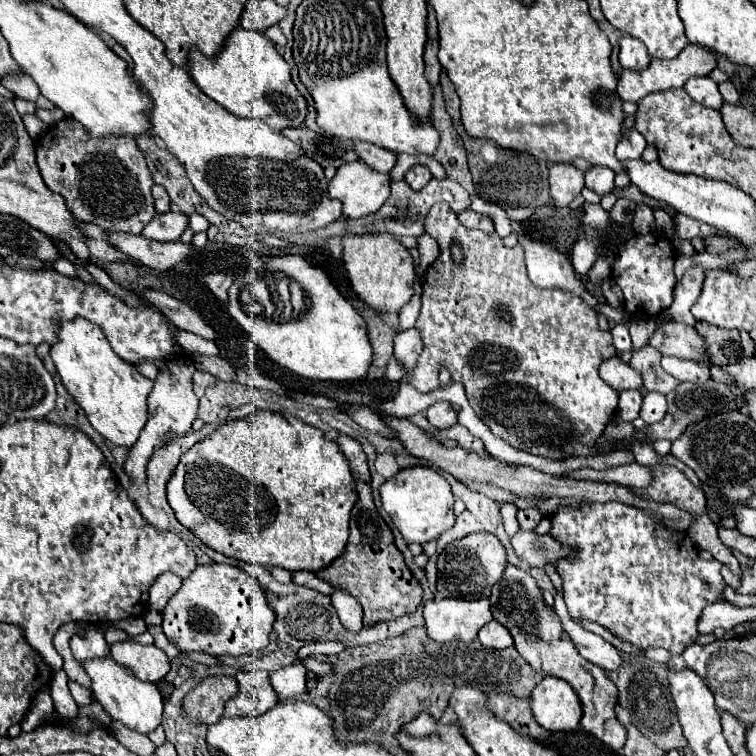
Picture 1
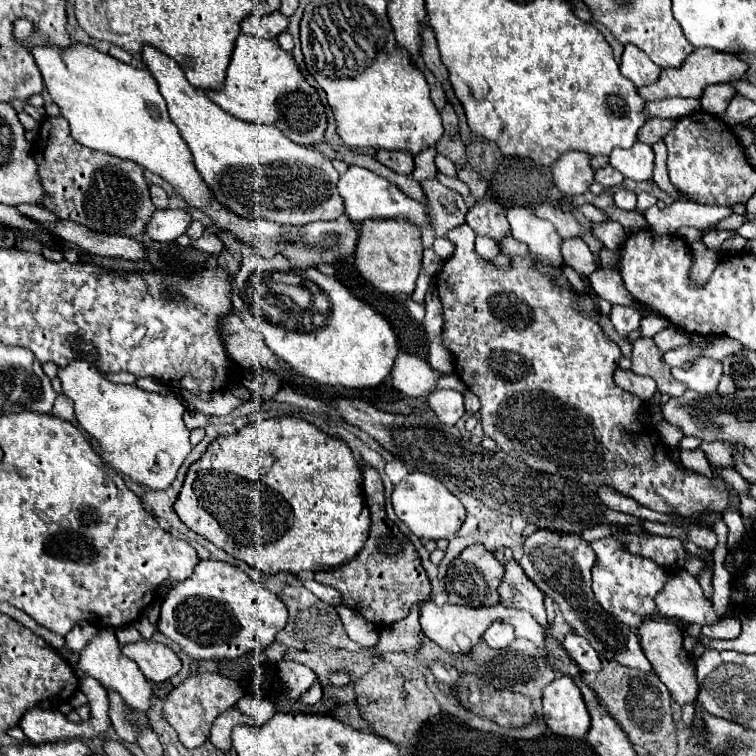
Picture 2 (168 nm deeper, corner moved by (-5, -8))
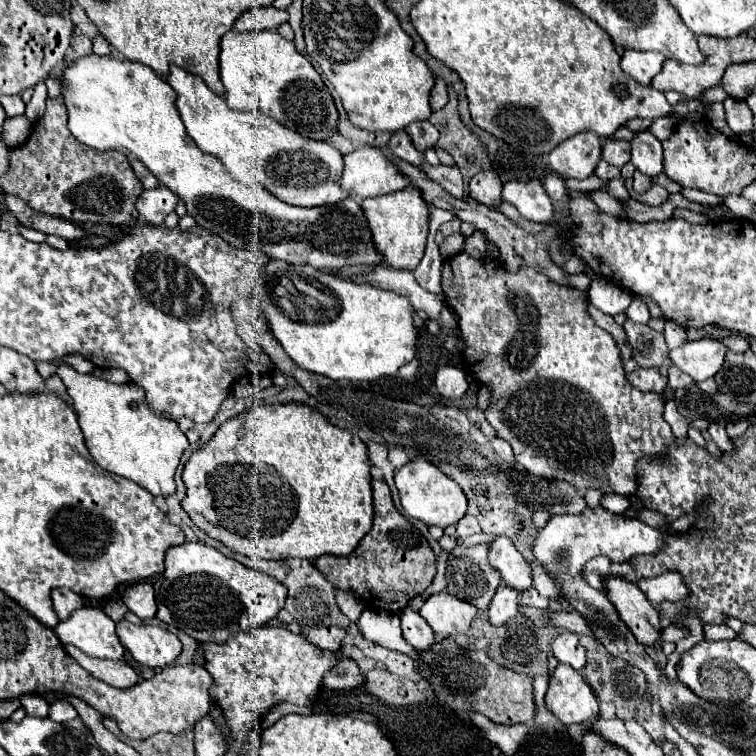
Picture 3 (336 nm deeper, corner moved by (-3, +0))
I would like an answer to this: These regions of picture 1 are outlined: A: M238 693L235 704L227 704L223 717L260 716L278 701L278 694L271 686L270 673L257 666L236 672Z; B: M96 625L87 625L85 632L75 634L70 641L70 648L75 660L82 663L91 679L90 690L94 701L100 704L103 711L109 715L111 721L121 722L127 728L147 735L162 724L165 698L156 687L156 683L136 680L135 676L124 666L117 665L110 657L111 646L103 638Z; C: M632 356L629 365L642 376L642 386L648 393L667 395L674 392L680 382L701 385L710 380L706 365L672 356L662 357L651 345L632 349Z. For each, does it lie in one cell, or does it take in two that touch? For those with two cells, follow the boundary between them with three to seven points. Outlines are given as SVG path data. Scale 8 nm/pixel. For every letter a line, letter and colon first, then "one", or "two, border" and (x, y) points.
A: one
B: two, border (109, 657), (94, 658), (82, 663)
C: two, border (662, 357), (660, 365), (679, 382)

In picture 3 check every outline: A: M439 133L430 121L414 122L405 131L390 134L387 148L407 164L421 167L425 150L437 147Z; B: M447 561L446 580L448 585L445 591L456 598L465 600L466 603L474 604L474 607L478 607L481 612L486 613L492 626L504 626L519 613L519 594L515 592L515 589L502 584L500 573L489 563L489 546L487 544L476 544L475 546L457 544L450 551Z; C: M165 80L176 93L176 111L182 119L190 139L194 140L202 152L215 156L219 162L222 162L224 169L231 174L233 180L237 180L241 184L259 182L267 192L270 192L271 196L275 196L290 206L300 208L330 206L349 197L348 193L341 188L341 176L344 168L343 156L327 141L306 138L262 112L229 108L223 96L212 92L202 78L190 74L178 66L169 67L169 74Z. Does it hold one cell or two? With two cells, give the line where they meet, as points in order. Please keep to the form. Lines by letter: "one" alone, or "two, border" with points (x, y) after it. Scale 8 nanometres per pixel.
A: two, border (405, 131), (413, 145), (423, 154)
B: two, border (502, 584), (495, 590), (487, 605), (486, 612)
C: one

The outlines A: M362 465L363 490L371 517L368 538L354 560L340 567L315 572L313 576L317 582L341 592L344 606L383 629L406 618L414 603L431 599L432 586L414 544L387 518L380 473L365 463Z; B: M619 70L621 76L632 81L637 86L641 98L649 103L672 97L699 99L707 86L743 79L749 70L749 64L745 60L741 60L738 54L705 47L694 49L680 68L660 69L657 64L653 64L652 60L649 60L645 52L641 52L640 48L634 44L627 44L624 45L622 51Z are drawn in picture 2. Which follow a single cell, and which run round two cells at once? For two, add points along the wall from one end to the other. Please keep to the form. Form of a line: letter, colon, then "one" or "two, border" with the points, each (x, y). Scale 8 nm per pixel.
A: one
B: two, border (661, 69), (655, 81), (637, 88)

